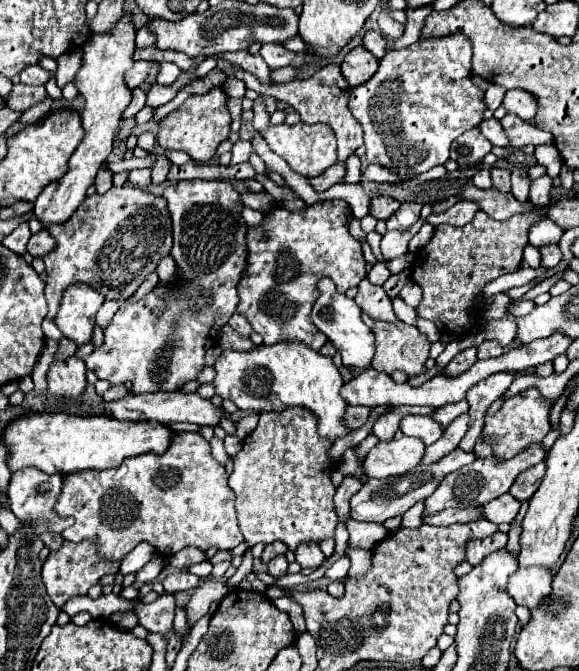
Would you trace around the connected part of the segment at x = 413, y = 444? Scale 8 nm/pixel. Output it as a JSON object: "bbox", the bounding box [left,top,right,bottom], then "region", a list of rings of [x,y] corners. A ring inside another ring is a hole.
{"bbox":[365,437,425,479],"region":[[[417,437],[393,439],[389,443],[377,443],[365,457],[367,477],[383,479],[389,475],[401,475],[421,463],[425,455],[425,443]]]}

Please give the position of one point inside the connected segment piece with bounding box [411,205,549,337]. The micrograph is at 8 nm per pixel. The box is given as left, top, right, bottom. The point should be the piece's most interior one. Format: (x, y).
(453, 268)

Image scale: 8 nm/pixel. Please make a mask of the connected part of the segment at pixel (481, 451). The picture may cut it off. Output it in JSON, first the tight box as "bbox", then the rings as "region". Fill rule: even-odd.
{"bbox":[473,389,551,459],"region":[[[527,389],[527,391],[507,399],[493,417],[485,415],[483,433],[473,449],[475,455],[477,457],[495,455],[499,459],[509,459],[509,457],[521,453],[523,449],[527,449],[529,445],[543,441],[543,437],[551,431],[549,409],[551,409],[551,405],[541,397],[541,393],[537,389]]]}

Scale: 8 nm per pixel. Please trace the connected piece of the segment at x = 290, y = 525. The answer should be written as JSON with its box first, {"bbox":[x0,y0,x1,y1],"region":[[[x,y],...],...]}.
{"bbox":[229,409,337,551],"region":[[[285,409],[283,413],[261,413],[257,429],[243,441],[243,449],[233,459],[233,473],[229,477],[229,487],[235,491],[235,507],[241,533],[249,545],[283,541],[291,551],[295,551],[305,541],[321,543],[335,535],[337,513],[333,505],[335,487],[331,483],[333,463],[327,457],[327,441],[317,435],[315,417],[307,409]]]}

